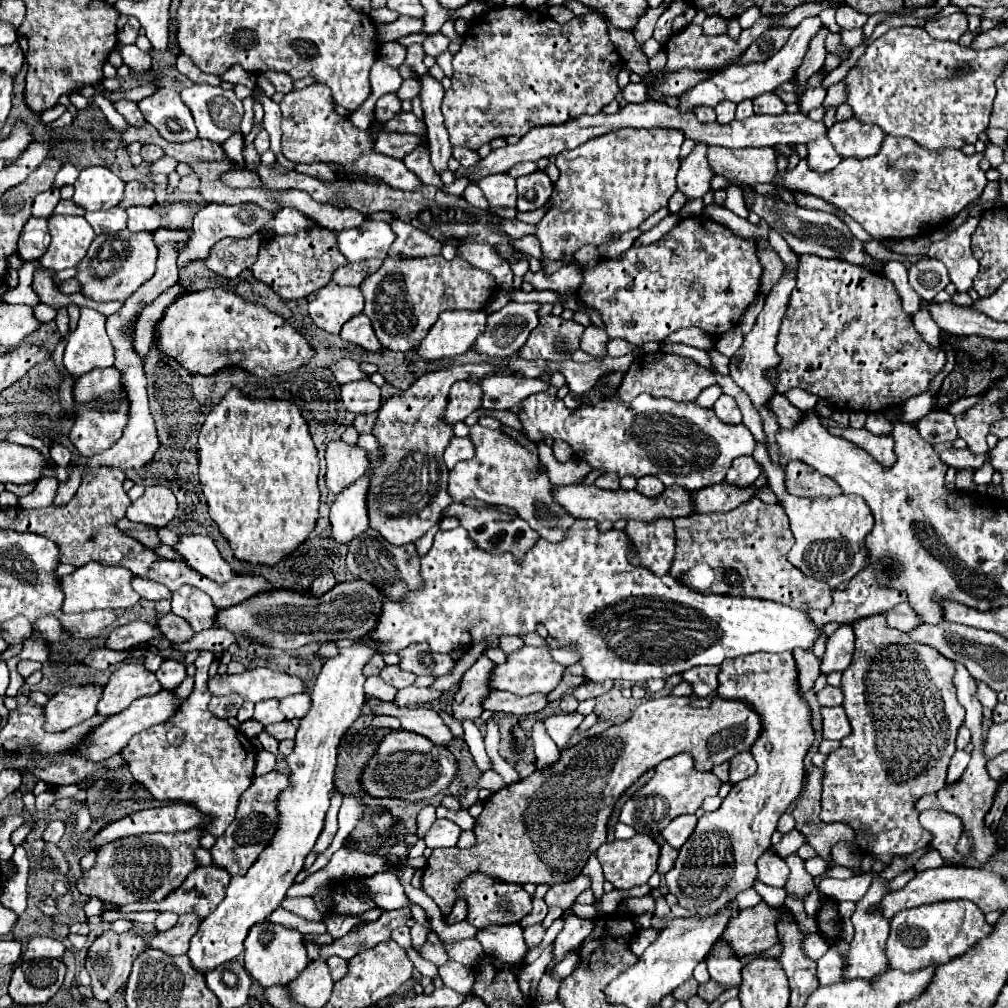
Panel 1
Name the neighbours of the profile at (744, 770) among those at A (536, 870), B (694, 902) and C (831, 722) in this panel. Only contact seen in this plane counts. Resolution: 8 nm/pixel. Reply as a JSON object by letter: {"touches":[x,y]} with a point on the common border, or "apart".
{"A":{"touches":[738,753]},"B":{"touches":[754,773]},"C":"apart"}

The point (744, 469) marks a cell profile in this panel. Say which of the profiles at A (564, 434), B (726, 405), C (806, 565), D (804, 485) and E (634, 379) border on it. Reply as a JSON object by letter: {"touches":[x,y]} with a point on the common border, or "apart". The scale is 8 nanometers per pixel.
{"A":{"touches":[732,461]},"B":"apart","C":{"touches":[755,460]},"D":"apart","E":"apart"}

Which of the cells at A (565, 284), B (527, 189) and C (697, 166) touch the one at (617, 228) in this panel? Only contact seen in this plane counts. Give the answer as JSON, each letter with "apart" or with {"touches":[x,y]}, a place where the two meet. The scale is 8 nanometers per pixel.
{"A":{"touches":[553,272]},"B":{"touches":[551,192]},"C":{"touches":[676,175]}}

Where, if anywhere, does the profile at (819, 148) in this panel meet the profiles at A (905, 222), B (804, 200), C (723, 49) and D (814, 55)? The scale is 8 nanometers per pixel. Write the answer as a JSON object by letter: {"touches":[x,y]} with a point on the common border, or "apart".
{"A":{"touches":[818,171]},"B":"apart","C":"apart","D":"apart"}

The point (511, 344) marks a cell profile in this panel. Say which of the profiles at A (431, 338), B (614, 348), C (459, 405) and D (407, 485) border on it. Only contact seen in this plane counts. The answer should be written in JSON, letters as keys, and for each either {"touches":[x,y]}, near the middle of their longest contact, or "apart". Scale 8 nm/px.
{"A":{"touches":[481,332]},"B":"apart","C":"apart","D":{"touches":[505,357]}}

